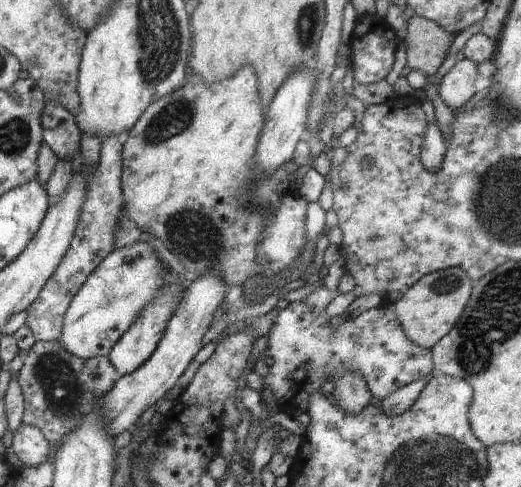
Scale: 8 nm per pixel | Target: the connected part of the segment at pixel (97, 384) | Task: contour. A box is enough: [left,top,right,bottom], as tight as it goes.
[17,340,121,447]

